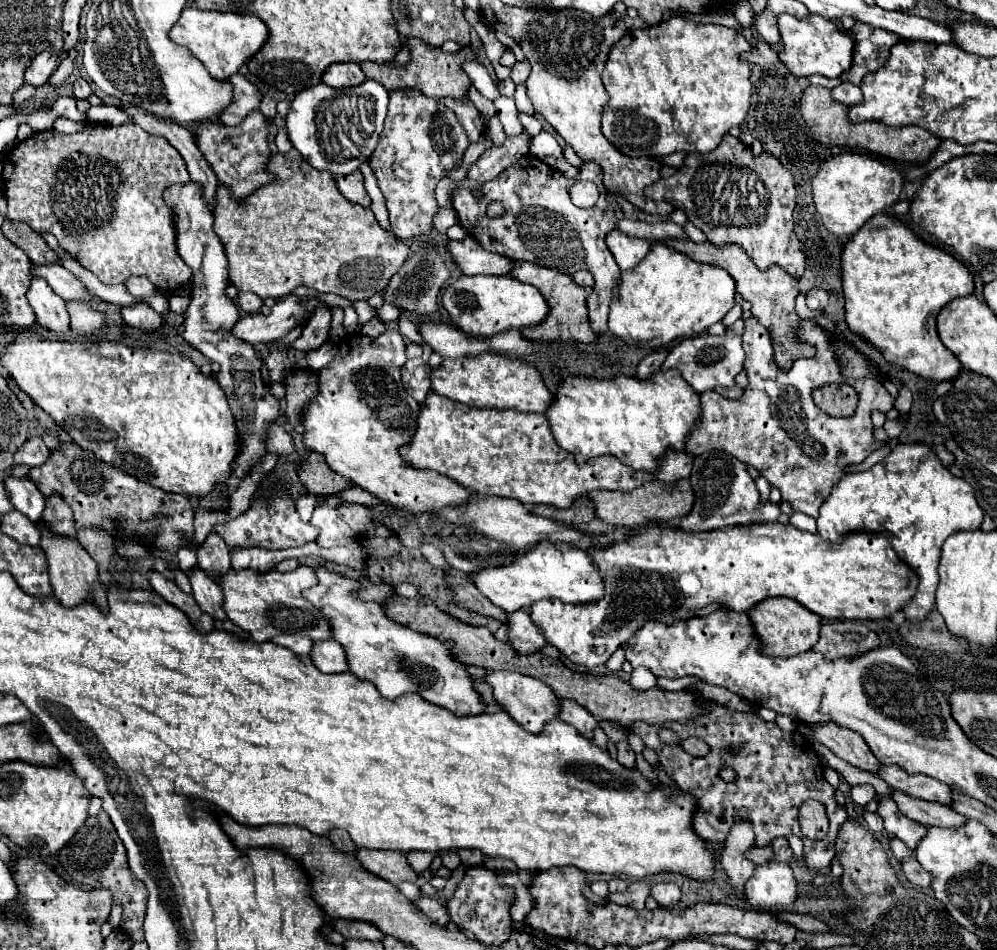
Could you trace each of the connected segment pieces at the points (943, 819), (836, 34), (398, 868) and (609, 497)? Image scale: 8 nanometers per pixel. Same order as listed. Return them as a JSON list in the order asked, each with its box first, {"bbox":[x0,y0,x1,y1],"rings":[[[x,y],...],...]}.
[{"bbox":[893,791,967,829],"rings":[[[893,791],[893,801],[897,803],[899,811],[913,819],[915,823],[921,823],[923,827],[945,827],[945,829],[959,829],[959,825],[967,823],[967,817],[955,813],[949,805],[939,805],[939,803],[927,803],[923,799],[909,797],[901,791]]]},{"bbox":[777,13,853,77],"rings":[[[783,13],[779,15],[777,25],[783,43],[779,59],[795,77],[809,77],[813,73],[821,73],[825,77],[839,77],[843,71],[849,69],[853,55],[853,39],[849,35],[843,35],[835,23],[823,17],[815,17],[813,13],[809,13],[809,17],[805,19]]]},{"bbox":[357,849,419,885],"rings":[[[359,849],[357,859],[361,861],[361,865],[367,871],[375,873],[377,877],[381,877],[393,885],[401,885],[405,881],[417,883],[417,879],[419,879],[419,873],[409,865],[405,853]]]},{"bbox":[587,479,693,527],"rings":[[[687,479],[675,481],[675,485],[667,485],[665,481],[647,481],[647,485],[641,485],[633,491],[591,491],[587,497],[595,505],[595,515],[611,525],[625,525],[625,527],[641,527],[647,521],[659,521],[659,523],[675,523],[683,515],[687,515],[693,507],[693,491]]]}]

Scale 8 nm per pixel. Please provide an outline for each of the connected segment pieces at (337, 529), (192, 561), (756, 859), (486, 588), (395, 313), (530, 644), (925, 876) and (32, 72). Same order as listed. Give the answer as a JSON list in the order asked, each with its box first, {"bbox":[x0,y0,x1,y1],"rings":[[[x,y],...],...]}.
[{"bbox":[311,497,351,547],"rings":[[[327,497],[325,503],[313,511],[311,523],[321,529],[317,537],[317,543],[321,547],[337,547],[347,545],[347,541],[351,541],[351,527],[335,511],[335,505],[339,501],[339,497]]]},{"bbox":[177,547,197,573],"rings":[[[183,547],[177,551],[177,559],[179,559],[179,567],[183,573],[191,571],[193,567],[197,567],[197,559],[195,559],[195,551],[189,547]]]},{"bbox":[745,847,771,865],"rings":[[[753,847],[745,853],[749,857],[749,861],[753,861],[755,865],[761,865],[761,863],[767,863],[769,857],[771,857],[771,847]]]},{"bbox":[473,543,603,613],"rings":[[[535,543],[511,565],[481,569],[473,573],[475,587],[497,607],[507,613],[529,609],[535,601],[555,597],[565,603],[587,603],[603,595],[603,581],[587,561],[587,553],[567,543]]]},{"bbox":[376,303,400,322],"rings":[[[385,303],[382,307],[376,309],[376,317],[379,317],[383,322],[397,320],[399,315],[400,311],[392,304]]]},{"bbox":[509,611,549,655],"rings":[[[525,611],[509,615],[509,639],[511,647],[523,655],[537,653],[541,651],[541,647],[549,645],[543,633],[539,633],[539,629],[533,625],[529,613]]]},{"bbox":[901,857,931,887],"rings":[[[905,857],[901,861],[901,869],[905,873],[905,877],[913,883],[913,885],[919,885],[919,887],[929,887],[931,883],[931,875],[927,871],[923,871],[923,867],[919,865],[919,861],[915,857]]]},{"bbox":[25,51,59,89],"rings":[[[53,51],[39,53],[25,71],[25,85],[33,85],[35,89],[47,85],[49,77],[53,75],[53,71],[57,67],[59,67],[59,55],[57,53],[53,53]]]}]

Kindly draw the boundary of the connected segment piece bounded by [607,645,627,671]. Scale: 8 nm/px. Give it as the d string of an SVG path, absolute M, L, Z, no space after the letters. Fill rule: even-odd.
M623 645L623 647L619 647L619 649L617 649L617 651L611 655L611 659L607 661L607 667L609 667L611 671L621 669L621 667L623 667L623 663L627 661L627 659L625 659L625 649L627 649L625 645Z

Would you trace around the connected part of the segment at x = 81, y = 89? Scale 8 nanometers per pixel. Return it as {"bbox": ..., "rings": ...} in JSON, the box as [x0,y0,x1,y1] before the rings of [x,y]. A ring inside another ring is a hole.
{"bbox":[73,79,93,99],"rings":[[[77,79],[75,81],[75,87],[73,87],[73,95],[75,95],[75,99],[87,99],[89,95],[93,95],[93,89],[91,89],[89,81]]]}

